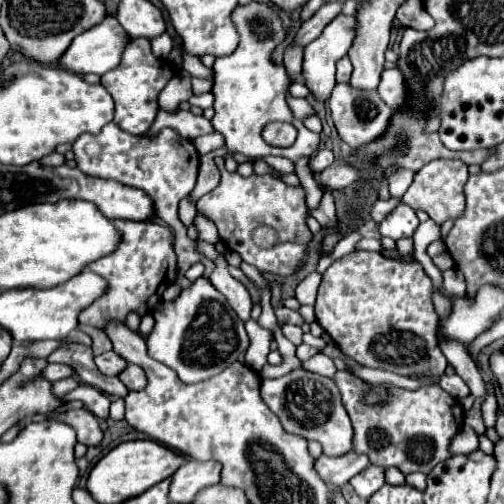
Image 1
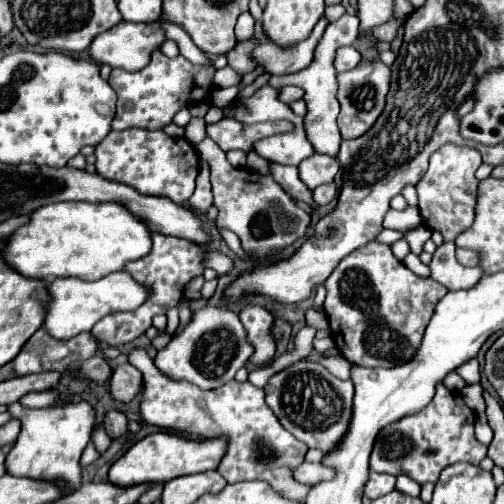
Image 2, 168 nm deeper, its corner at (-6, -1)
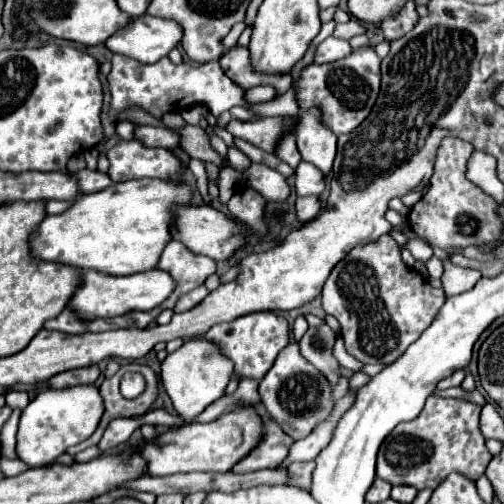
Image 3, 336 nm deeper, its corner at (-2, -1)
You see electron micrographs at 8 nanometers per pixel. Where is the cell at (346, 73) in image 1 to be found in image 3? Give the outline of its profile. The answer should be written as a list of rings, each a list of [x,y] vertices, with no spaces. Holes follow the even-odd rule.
[[[329,36],[327,40],[323,40],[317,46],[315,64],[331,64],[331,62],[337,62],[341,58],[347,58],[347,54],[351,54],[349,42],[347,40],[339,40],[335,36]]]

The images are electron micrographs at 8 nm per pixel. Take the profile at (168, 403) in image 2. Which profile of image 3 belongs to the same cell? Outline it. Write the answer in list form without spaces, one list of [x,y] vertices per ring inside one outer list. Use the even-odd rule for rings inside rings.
[[[261,402],[249,404],[261,418],[265,434],[261,438],[261,442],[243,458],[233,466],[233,474],[247,474],[247,472],[255,472],[259,468],[273,468],[275,464],[281,464],[287,454],[289,448],[293,444],[293,438],[287,436],[277,422],[273,422],[273,418],[269,418],[265,406]]]

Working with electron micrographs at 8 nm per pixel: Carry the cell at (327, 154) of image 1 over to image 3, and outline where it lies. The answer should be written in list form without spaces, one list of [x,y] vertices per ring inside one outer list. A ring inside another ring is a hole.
[[[299,162],[295,170],[295,190],[299,196],[321,194],[325,190],[325,176],[319,168],[311,166],[311,162]]]

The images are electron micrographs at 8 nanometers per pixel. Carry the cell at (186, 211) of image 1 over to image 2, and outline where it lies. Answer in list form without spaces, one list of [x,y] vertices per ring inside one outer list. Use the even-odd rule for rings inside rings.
[[[201,162],[199,176],[197,176],[197,188],[193,196],[189,198],[189,206],[195,208],[199,214],[205,214],[211,204],[213,204],[213,192],[211,192],[211,182],[209,182],[209,166],[207,162]]]

